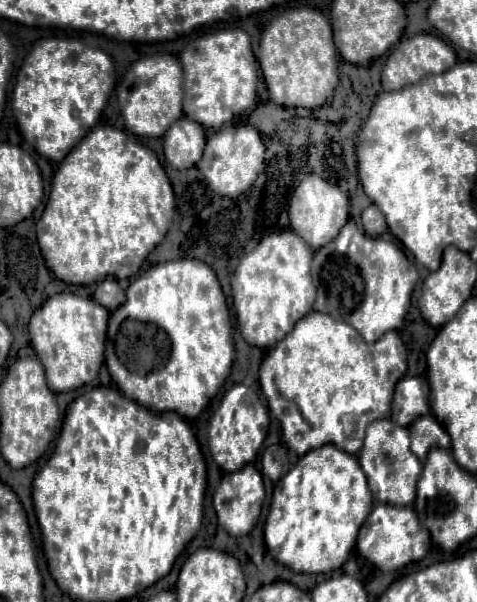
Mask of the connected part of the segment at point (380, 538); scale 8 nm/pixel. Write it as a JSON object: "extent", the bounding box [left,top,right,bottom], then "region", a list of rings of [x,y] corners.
{"extent":[356,505,431,571],"region":[[[376,505],[359,530],[356,548],[360,556],[376,565],[380,571],[396,571],[404,565],[420,561],[431,547],[429,531],[424,528],[414,509]]]}

